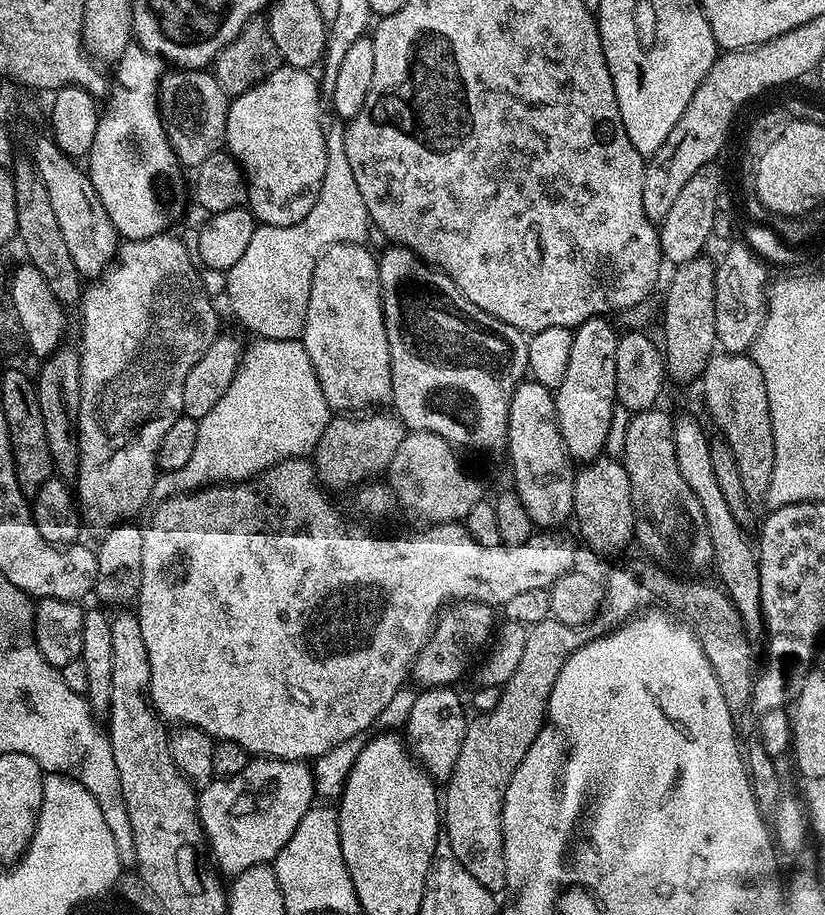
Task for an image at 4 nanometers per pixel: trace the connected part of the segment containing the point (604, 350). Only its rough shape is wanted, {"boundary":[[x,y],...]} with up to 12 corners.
{"boundary":[[618,331],[572,333],[554,390],[569,456],[597,459],[616,409]]}

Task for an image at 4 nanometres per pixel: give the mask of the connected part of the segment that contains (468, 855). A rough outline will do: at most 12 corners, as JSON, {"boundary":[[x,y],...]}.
{"boundary":[[527,629],[498,706],[469,723],[442,788],[458,862],[507,889],[506,786],[583,631]]}

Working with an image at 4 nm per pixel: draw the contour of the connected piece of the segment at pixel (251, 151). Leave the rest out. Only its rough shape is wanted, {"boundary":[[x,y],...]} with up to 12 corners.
{"boundary":[[281,66],[231,97],[224,142],[260,224],[326,178],[320,88]]}

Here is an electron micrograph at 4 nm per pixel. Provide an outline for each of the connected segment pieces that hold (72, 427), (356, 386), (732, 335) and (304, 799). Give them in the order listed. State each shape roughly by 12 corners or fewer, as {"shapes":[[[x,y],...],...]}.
{"shapes":[[[61,346],[35,373],[55,475],[80,461],[80,354]],[[332,244],[302,343],[329,408],[391,401],[380,265]],[[745,242],[716,264],[714,330],[747,353],[768,312],[769,265]],[[252,758],[199,789],[215,867],[271,865],[313,804],[312,768]]]}

